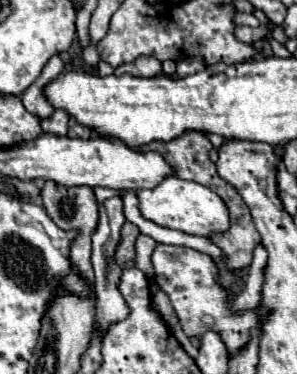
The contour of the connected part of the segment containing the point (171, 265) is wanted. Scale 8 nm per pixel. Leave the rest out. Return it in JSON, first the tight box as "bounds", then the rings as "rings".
{"bounds":[152,244,258,354],"rings":[[[156,244],[152,252],[152,264],[160,288],[168,294],[176,316],[180,318],[180,324],[194,346],[198,346],[198,342],[194,342],[194,334],[202,334],[202,330],[218,330],[230,354],[234,354],[234,350],[240,350],[250,340],[250,330],[254,328],[254,322],[258,322],[258,318],[254,318],[254,310],[242,314],[242,318],[230,318],[230,314],[226,314],[230,300],[226,290],[216,282],[218,268],[208,254],[182,246]]]}

